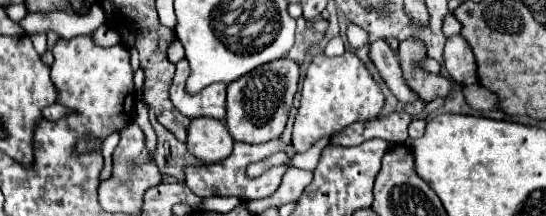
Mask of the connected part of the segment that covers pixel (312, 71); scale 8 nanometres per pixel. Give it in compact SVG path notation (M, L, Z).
M350 51L340 57L316 55L304 77L302 99L292 129L292 145L296 153L304 153L322 137L332 137L356 121L376 119L382 107L384 93L360 57Z

